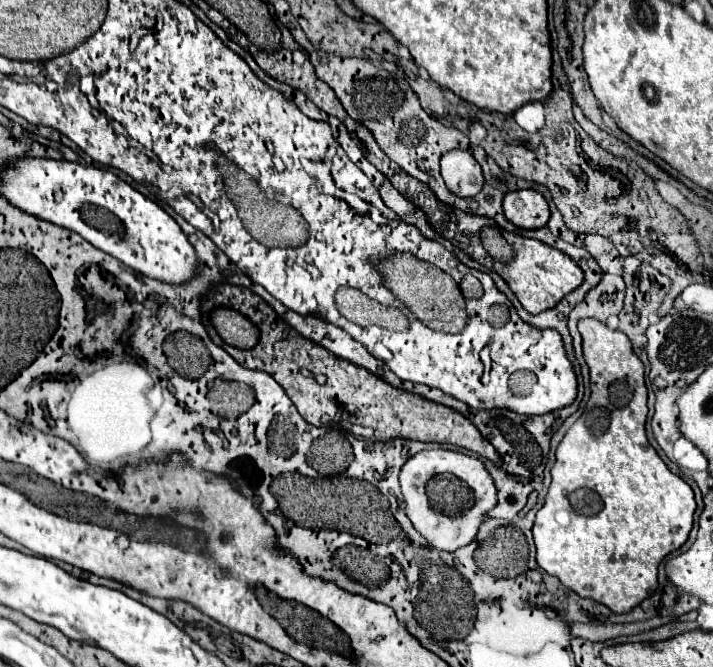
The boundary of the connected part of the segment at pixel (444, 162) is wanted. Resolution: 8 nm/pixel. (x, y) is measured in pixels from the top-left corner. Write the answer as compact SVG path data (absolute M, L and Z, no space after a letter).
M451 150L441 158L441 176L447 188L463 198L477 194L483 186L483 174L477 160L467 150Z

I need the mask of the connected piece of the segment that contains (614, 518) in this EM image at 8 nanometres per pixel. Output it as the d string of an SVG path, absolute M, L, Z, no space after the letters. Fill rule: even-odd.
M595 318L579 320L579 332L583 336L583 356L585 356L585 362L589 364L589 370L591 370L591 398L589 398L587 408L581 414L581 418L567 430L567 434L559 442L559 448L557 448L557 454L555 454L557 460L555 460L555 464L551 468L553 482L551 482L549 492L545 496L543 508L537 512L537 518L535 518L535 524L533 524L533 540L535 540L535 546L537 546L537 564L547 574L557 576L561 580L561 584L565 584L569 590L577 592L579 596L597 600L597 602L605 604L609 610L613 610L615 614L625 614L625 612L633 610L637 604L641 604L647 596L651 596L657 590L657 566L667 554L671 554L673 550L681 548L685 544L685 540L689 538L689 532L693 528L693 514L695 514L697 504L695 504L695 496L693 496L693 490L689 488L689 484L685 480L681 480L679 476L675 476L665 466L665 462L659 458L655 448L649 446L649 440L647 440L647 434L645 434L645 420L647 420L645 366L637 358L637 354L633 352L631 340L621 330L611 330L603 322L599 322Z

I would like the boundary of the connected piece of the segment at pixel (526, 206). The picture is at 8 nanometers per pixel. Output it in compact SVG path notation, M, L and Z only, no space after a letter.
M515 190L503 198L503 212L519 228L541 228L549 220L549 204L537 190Z

